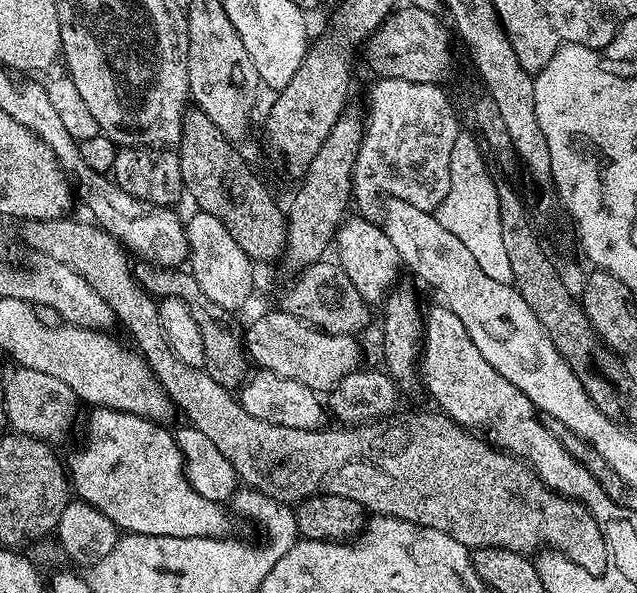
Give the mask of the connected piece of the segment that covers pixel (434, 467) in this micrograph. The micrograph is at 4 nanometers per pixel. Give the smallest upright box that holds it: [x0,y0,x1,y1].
[20,218,610,575]

